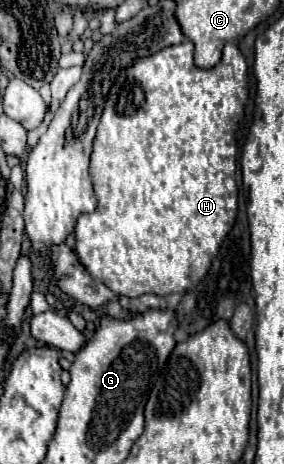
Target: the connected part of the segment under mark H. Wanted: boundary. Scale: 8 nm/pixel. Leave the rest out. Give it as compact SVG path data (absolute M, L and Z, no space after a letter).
M184 41L180 45L170 45L166 49L160 49L158 53L150 57L142 57L142 61L134 61L130 69L122 69L118 73L114 85L110 87L110 93L106 95L104 111L100 117L100 125L94 137L94 147L90 155L90 179L94 185L94 195L98 199L96 211L90 215L82 215L76 223L74 235L76 235L76 255L84 269L96 279L102 281L106 287L110 287L118 295L126 297L140 297L144 293L154 293L154 295L170 295L170 293L186 293L194 289L206 271L210 269L210 263L214 255L218 253L218 247L222 239L228 235L228 231L234 225L236 219L236 199L238 199L238 189L234 181L236 173L236 129L238 123L244 115L244 105L248 101L248 67L234 43L226 43L222 49L222 59L218 65L212 69L198 69L194 65L194 43Z

